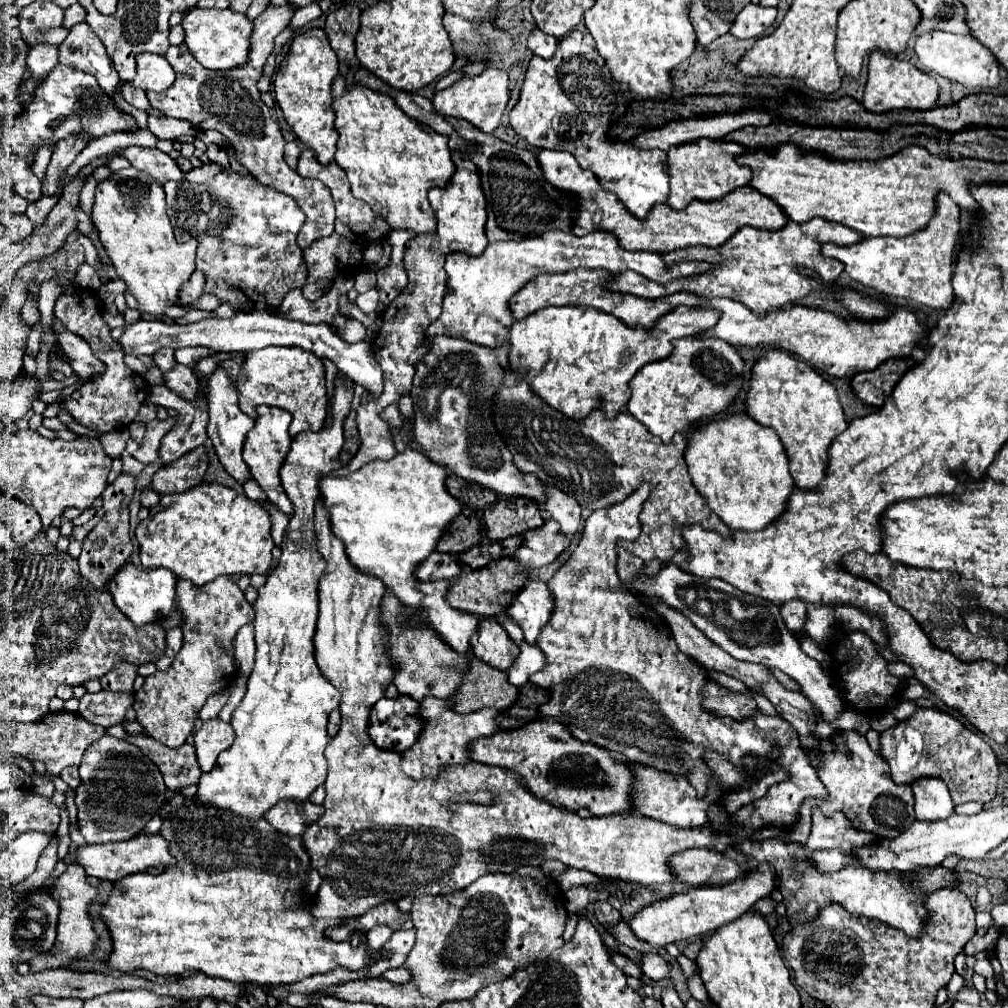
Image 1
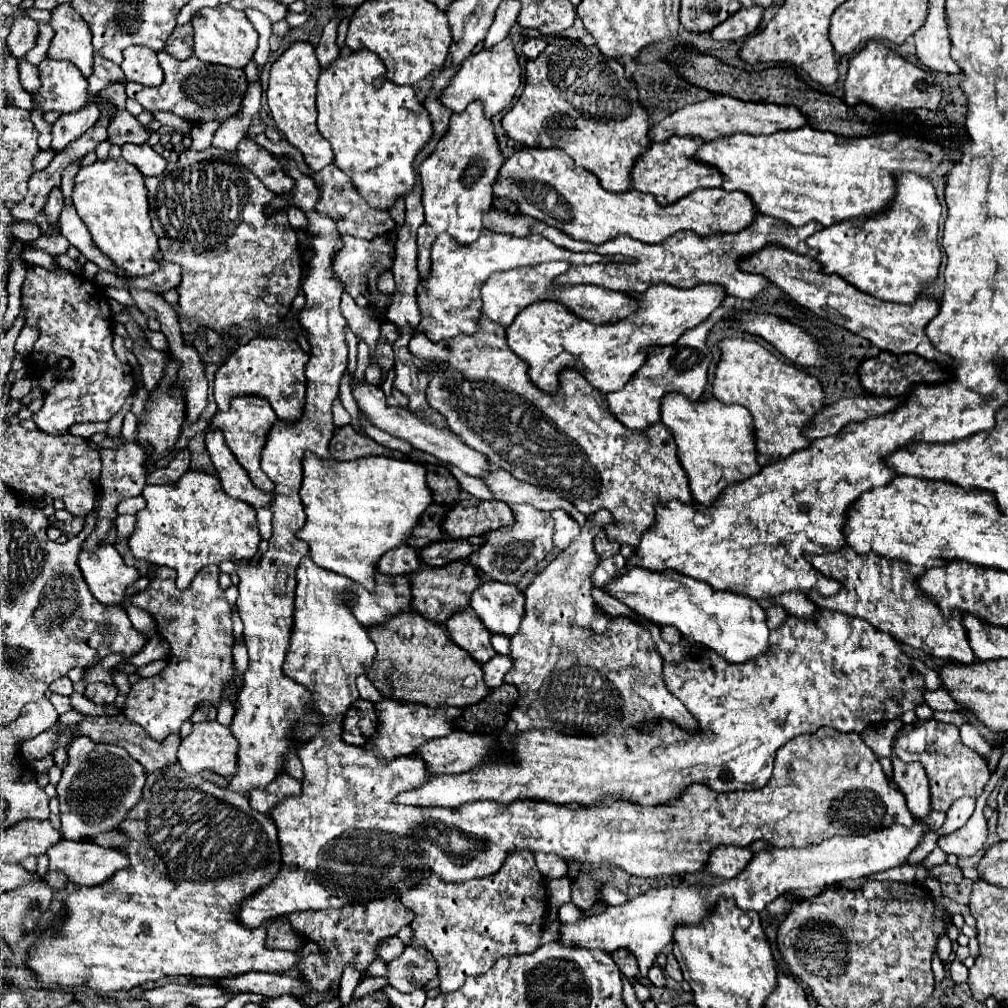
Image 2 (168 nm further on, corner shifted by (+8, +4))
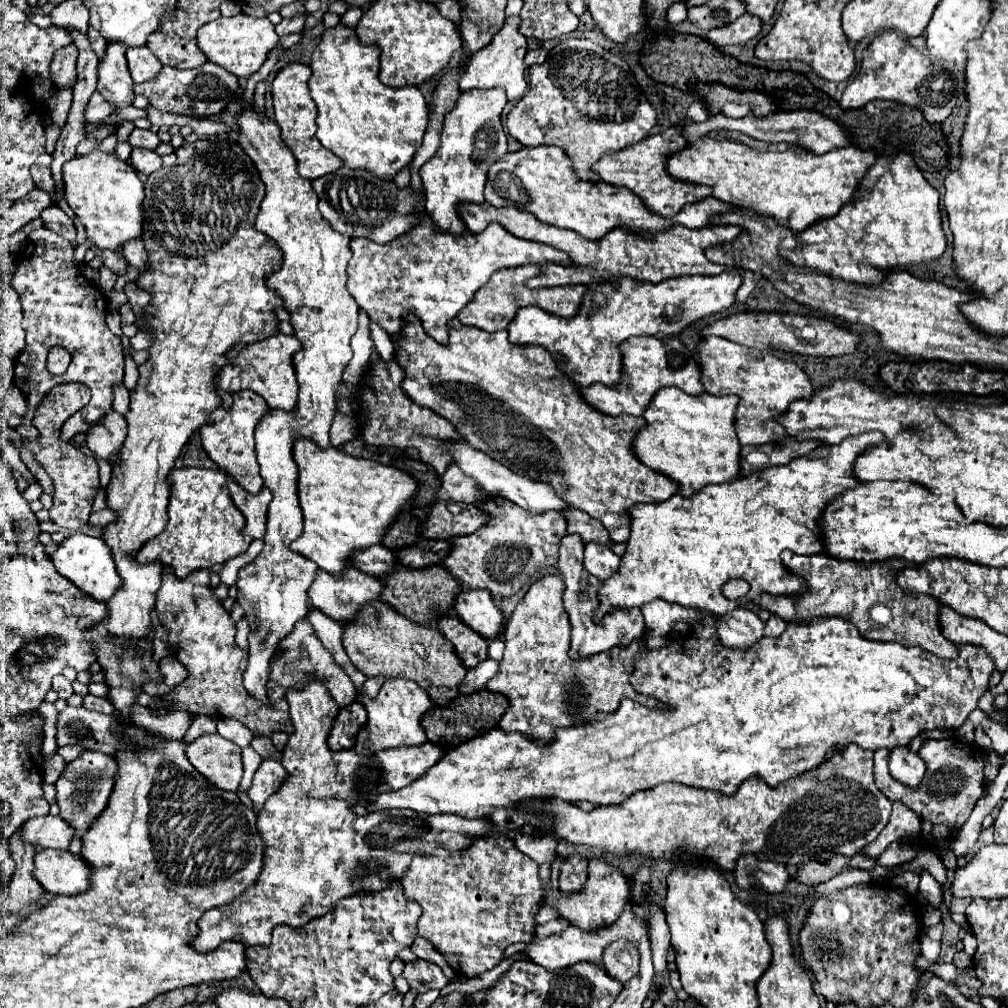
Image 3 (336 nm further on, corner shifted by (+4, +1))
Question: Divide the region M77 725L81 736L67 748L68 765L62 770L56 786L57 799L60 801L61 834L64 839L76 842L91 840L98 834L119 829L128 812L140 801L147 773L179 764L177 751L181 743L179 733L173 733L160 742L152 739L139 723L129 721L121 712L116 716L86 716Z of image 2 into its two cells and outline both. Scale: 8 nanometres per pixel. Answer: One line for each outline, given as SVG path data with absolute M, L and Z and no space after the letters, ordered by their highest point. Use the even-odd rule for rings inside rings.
M121 712L116 716L86 716L77 725L81 735L86 735L93 741L124 747L128 754L132 755L133 759L136 759L146 769L147 773L162 771L165 767L179 764L177 755L181 743L179 733L173 733L158 742L152 739L139 723L129 721Z
M86 735L74 739L67 752L68 765L56 786L63 838L76 842L91 840L98 834L119 829L128 812L141 799L146 769L124 747L98 743Z

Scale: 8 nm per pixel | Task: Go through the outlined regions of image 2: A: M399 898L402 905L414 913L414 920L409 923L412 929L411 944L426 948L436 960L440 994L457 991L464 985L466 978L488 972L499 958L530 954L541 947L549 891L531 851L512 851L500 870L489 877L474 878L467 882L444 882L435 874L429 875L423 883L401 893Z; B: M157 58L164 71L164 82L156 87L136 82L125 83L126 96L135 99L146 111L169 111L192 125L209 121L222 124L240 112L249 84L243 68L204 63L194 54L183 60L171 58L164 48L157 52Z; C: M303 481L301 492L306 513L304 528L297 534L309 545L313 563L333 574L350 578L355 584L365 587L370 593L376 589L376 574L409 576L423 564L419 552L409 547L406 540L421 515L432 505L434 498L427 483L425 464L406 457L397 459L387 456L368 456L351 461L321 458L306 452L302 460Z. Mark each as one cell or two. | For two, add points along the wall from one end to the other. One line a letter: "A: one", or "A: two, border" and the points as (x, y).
A: one
B: one
C: two, border (407, 544), (395, 546), (388, 550), (376, 562), (377, 571)

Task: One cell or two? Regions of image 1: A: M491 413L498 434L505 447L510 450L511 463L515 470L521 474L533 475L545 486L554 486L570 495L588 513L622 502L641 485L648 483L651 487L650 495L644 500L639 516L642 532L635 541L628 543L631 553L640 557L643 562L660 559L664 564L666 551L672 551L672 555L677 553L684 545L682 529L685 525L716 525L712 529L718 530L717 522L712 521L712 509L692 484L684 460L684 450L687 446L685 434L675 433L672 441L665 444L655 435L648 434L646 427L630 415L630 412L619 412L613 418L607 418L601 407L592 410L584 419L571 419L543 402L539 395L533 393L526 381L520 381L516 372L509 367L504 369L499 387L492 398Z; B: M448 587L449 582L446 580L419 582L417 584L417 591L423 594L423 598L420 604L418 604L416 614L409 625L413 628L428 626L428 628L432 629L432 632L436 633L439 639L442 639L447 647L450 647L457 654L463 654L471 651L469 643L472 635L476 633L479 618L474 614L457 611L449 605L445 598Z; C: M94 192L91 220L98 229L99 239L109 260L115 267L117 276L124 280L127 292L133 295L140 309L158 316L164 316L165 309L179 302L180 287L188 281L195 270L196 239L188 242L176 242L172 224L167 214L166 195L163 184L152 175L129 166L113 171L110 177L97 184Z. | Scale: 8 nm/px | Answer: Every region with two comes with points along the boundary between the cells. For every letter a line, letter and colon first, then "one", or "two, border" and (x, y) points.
A: one
B: one
C: one

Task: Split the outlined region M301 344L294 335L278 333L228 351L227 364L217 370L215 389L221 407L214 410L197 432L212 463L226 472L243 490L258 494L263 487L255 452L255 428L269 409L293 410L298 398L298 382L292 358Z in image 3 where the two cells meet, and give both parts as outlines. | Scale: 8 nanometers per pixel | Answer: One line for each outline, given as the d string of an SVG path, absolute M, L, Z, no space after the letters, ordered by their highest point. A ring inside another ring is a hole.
M278 333L269 338L247 345L237 345L228 351L227 364L217 370L215 389L221 407L230 410L232 394L240 390L252 390L266 401L269 409L293 410L298 398L298 382L292 358L301 344L294 335Z
M240 390L232 394L233 404L230 410L219 407L208 418L197 432L200 435L200 443L212 463L226 472L227 477L232 478L243 490L250 494L258 494L263 487L262 477L259 473L259 465L255 452L255 428L260 418L268 413L269 406L259 394L252 390Z

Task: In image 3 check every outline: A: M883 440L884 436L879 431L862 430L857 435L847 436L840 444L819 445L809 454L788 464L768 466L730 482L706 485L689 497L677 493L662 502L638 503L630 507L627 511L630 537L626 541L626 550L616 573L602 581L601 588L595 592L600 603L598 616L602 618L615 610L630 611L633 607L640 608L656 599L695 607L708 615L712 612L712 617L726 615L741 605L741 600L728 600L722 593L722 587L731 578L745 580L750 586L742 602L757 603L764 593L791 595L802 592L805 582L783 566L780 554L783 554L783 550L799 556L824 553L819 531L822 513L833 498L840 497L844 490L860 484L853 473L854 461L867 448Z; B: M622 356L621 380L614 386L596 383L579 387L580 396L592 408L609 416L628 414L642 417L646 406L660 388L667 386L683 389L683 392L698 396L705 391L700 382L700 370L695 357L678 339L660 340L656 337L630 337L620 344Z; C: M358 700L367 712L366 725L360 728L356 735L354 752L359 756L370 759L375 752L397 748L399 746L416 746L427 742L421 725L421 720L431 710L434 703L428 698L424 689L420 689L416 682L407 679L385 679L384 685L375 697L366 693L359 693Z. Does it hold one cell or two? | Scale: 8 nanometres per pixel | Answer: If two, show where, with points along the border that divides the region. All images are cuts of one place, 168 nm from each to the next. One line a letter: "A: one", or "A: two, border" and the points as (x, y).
A: one
B: one
C: one

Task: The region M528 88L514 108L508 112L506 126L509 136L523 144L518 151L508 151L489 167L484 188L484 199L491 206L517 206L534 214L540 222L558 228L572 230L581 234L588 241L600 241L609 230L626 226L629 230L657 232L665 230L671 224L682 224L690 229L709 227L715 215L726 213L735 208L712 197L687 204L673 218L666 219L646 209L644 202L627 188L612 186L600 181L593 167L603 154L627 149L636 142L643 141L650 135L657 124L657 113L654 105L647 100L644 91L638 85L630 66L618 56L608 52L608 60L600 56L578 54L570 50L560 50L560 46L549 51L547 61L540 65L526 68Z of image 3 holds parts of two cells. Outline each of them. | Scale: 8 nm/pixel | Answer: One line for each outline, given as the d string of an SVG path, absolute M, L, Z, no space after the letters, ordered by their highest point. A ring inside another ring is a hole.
M556 45L556 48L549 51L547 61L526 68L526 75L529 85L526 93L517 99L514 108L504 116L509 136L523 144L523 147L552 145L561 148L572 161L576 176L584 181L600 181L593 167L603 154L627 149L630 145L643 141L657 124L656 109L647 100L630 66L610 52L608 60L602 60L600 56L596 58L596 54L588 56L570 50L564 52Z
M540 145L535 147L520 147L518 151L508 151L504 157L498 158L489 167L487 180L484 188L484 199L491 206L517 206L518 209L527 210L530 214L534 214L540 222L551 224L558 228L572 230L581 234L581 237L587 238L588 241L600 241L608 234L609 230L626 226L629 230L657 232L657 230L665 230L671 224L682 224L690 229L699 229L709 227L712 224L715 215L726 213L735 208L730 204L725 204L712 197L700 200L694 204L687 204L682 208L681 212L673 218L666 219L659 216L651 210L646 209L644 202L627 188L612 186L604 181L582 180L576 176L572 161L567 158L566 153L561 148L552 145Z

